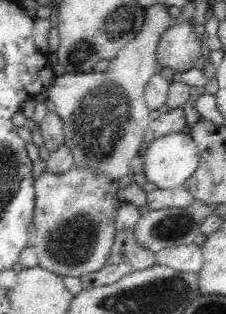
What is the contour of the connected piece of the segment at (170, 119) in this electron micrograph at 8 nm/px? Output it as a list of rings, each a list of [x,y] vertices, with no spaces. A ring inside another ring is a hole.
[[[182,107],[173,108],[169,112],[163,112],[158,119],[152,120],[145,132],[138,154],[145,156],[147,148],[153,139],[167,135],[172,132],[190,134],[191,127],[186,123],[185,112]]]

